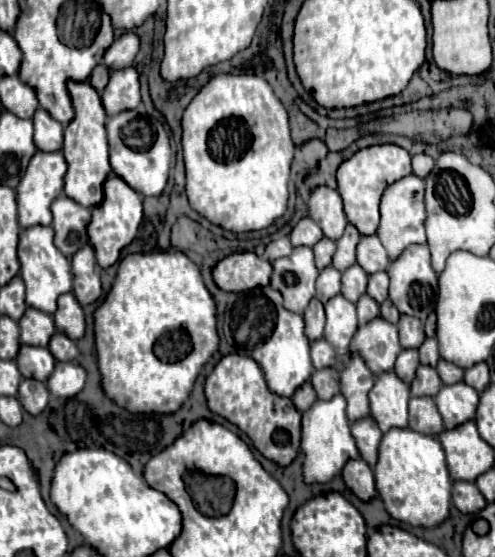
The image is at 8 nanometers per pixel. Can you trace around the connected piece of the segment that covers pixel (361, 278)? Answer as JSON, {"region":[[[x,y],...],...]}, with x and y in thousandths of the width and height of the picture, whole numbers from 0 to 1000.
{"region":[[[711,476],[691,490],[691,530],[703,540],[719,544],[739,526],[739,515],[743,515],[743,490],[727,476]]]}

